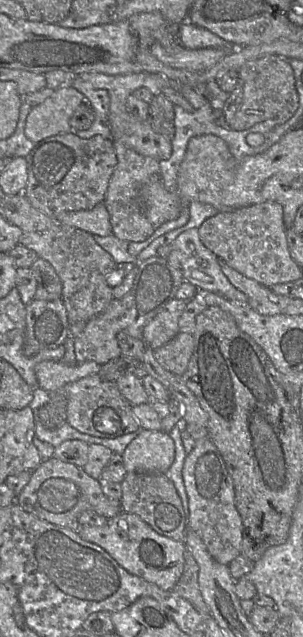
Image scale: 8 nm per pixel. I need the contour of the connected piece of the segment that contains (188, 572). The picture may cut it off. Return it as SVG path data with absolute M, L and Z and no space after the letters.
M186 547L183 572L172 591L189 601L198 612L202 614L211 614L199 589L198 575L198 564L191 551Z

